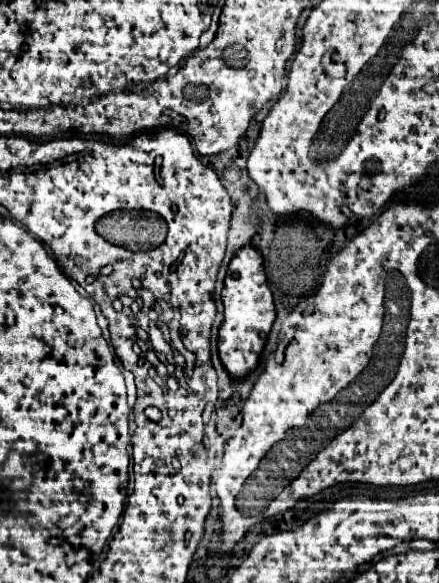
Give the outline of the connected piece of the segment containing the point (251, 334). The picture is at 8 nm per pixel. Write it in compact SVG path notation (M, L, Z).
M253 245L241 247L227 267L225 287L223 287L223 307L225 319L219 327L219 357L225 369L235 379L243 379L251 371L255 371L259 363L259 355L275 321L275 305L273 293L267 283L267 275L263 269L261 251Z

